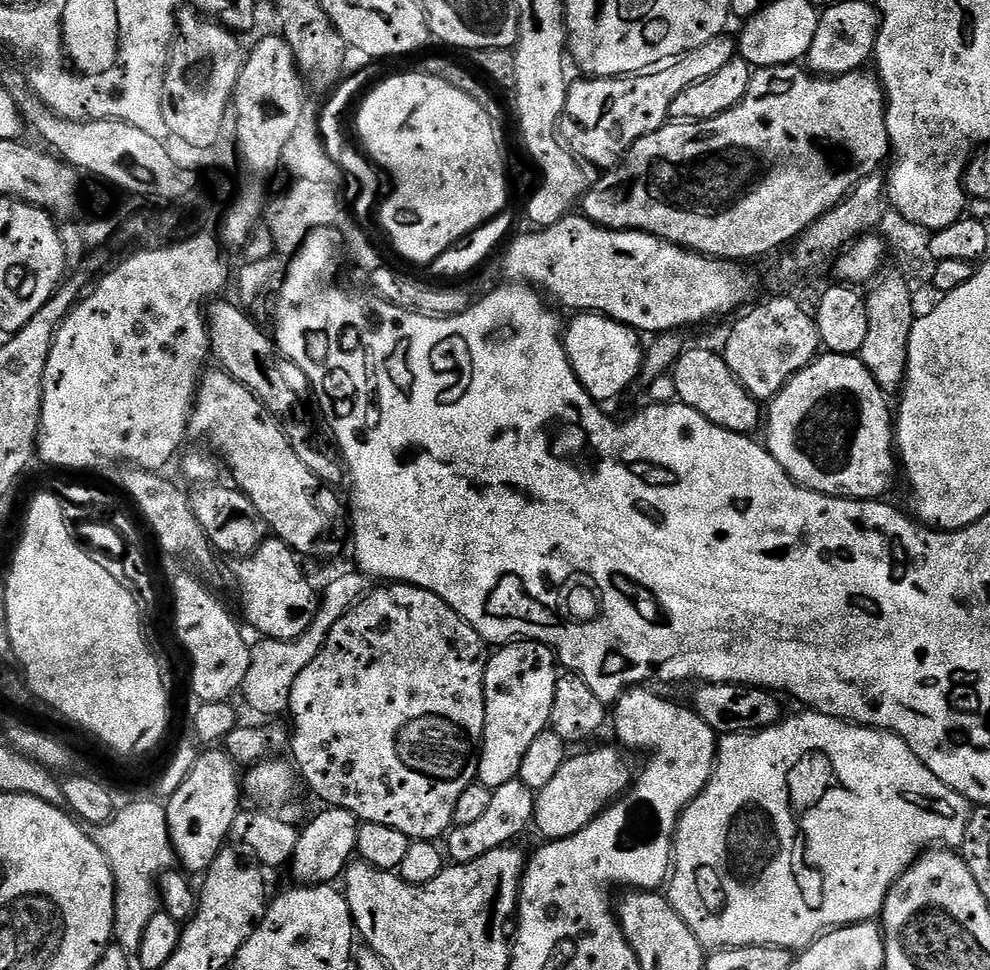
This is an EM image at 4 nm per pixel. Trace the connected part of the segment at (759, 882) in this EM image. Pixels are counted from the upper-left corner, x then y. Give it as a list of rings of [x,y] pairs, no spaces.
[[[800,710],[797,716],[781,719],[780,723],[775,724],[773,728],[767,728],[761,732],[739,732],[733,736],[725,736],[719,741],[718,751],[716,753],[716,769],[712,771],[712,777],[707,786],[698,794],[680,816],[680,825],[676,828],[676,843],[674,845],[674,871],[670,876],[670,883],[666,888],[666,895],[671,900],[674,910],[690,926],[690,930],[698,938],[698,942],[703,944],[705,949],[719,950],[722,948],[745,948],[746,946],[778,946],[789,950],[803,950],[815,940],[819,940],[825,932],[833,928],[841,928],[844,925],[860,924],[864,921],[875,921],[880,913],[884,911],[884,903],[888,897],[888,891],[891,890],[896,880],[904,873],[909,866],[915,862],[918,857],[933,846],[943,846],[948,850],[956,850],[963,845],[966,826],[970,819],[970,801],[964,796],[959,796],[953,788],[946,786],[942,778],[937,778],[925,764],[920,761],[918,754],[906,746],[906,742],[895,732],[884,732],[880,728],[864,728],[861,724],[850,724],[847,720],[839,720],[833,716],[827,716],[821,712],[811,710]]]

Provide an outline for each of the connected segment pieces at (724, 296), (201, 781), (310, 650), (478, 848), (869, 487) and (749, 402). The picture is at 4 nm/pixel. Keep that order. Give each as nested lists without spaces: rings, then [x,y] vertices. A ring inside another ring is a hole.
[[[569,214],[554,226],[543,230],[528,230],[525,236],[520,236],[512,245],[507,245],[508,253],[504,256],[504,272],[507,279],[512,282],[519,282],[525,286],[531,286],[537,290],[543,290],[549,297],[553,296],[564,308],[573,308],[571,311],[576,314],[599,314],[608,316],[612,320],[618,321],[631,328],[635,328],[641,334],[672,334],[677,330],[684,330],[687,324],[704,324],[707,320],[712,320],[715,316],[726,316],[730,312],[736,311],[750,296],[754,288],[754,280],[747,272],[743,263],[734,260],[715,260],[712,256],[704,256],[701,252],[693,252],[687,248],[680,248],[668,240],[659,240],[656,236],[651,236],[648,232],[616,232],[613,228],[601,228],[599,224],[589,220],[583,214]]]
[[[224,750],[204,752],[191,763],[192,769],[190,774],[186,774],[186,782],[178,786],[173,796],[167,797],[168,829],[176,860],[184,863],[183,871],[203,874],[221,848],[229,843],[236,817],[242,811],[242,772]]]
[[[359,570],[344,572],[336,576],[328,585],[318,600],[316,617],[314,622],[296,640],[269,640],[261,639],[261,644],[251,645],[252,657],[250,658],[250,670],[246,670],[246,678],[242,689],[242,697],[260,716],[264,718],[280,718],[288,712],[290,702],[290,690],[294,690],[294,682],[298,674],[318,658],[330,630],[350,611],[356,604],[359,604],[374,587],[373,577],[367,576]]]
[[[519,778],[506,782],[506,786],[498,786],[492,789],[492,798],[490,807],[471,826],[462,826],[461,828],[453,827],[447,833],[448,848],[446,844],[446,852],[455,863],[465,864],[466,862],[474,862],[474,858],[482,858],[482,854],[490,854],[490,850],[498,850],[505,846],[511,845],[515,836],[523,834],[527,828],[533,823],[536,814],[536,792],[526,787]]]
[[[828,352],[816,357],[812,363],[808,364],[798,374],[794,374],[788,380],[788,385],[776,396],[772,397],[766,408],[766,428],[768,424],[768,440],[766,447],[768,452],[779,464],[788,472],[790,479],[797,484],[821,492],[827,496],[843,496],[850,500],[880,500],[896,484],[898,480],[898,452],[894,447],[894,412],[888,409],[889,397],[874,382],[870,370],[861,362],[859,355],[843,356],[837,352]]]
[[[691,348],[680,353],[680,359],[670,372],[679,403],[698,410],[698,414],[731,432],[755,433],[755,428],[762,424],[762,408],[758,401],[738,382],[719,351]]]

